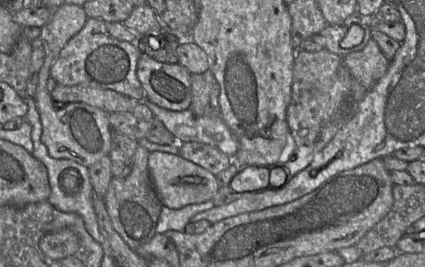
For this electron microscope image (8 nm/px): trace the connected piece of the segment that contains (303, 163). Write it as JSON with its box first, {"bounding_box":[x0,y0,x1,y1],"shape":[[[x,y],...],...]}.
{"bounding_box":[275,49,368,182],"shape":[[[322,49],[316,52],[298,50],[295,54],[293,67],[292,98],[286,111],[286,120],[291,133],[291,154],[286,161],[275,164],[277,168],[286,171],[286,182],[291,180],[298,172],[305,169],[320,152],[357,113],[360,102],[368,90],[360,84],[349,72],[343,63],[343,57]]]}

